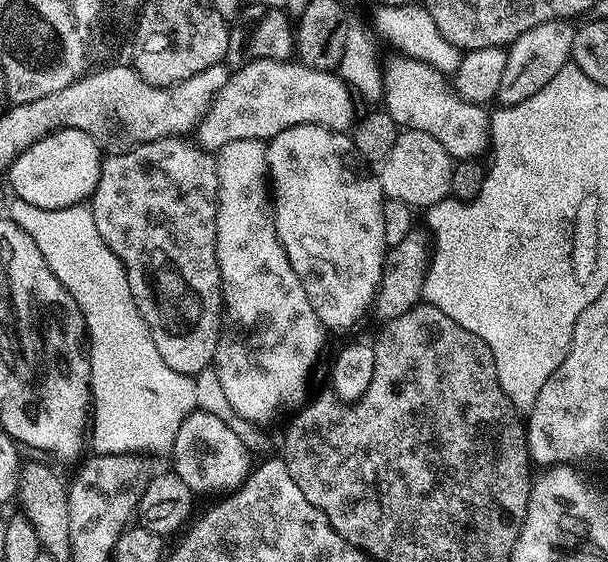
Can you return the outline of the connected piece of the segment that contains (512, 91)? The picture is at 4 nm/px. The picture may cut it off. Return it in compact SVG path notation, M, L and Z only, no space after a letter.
M569 20L543 22L527 30L515 43L508 45L507 66L503 69L503 78L499 81L496 103L504 106L527 102L531 94L543 90L565 64L570 63L573 54L574 25Z

